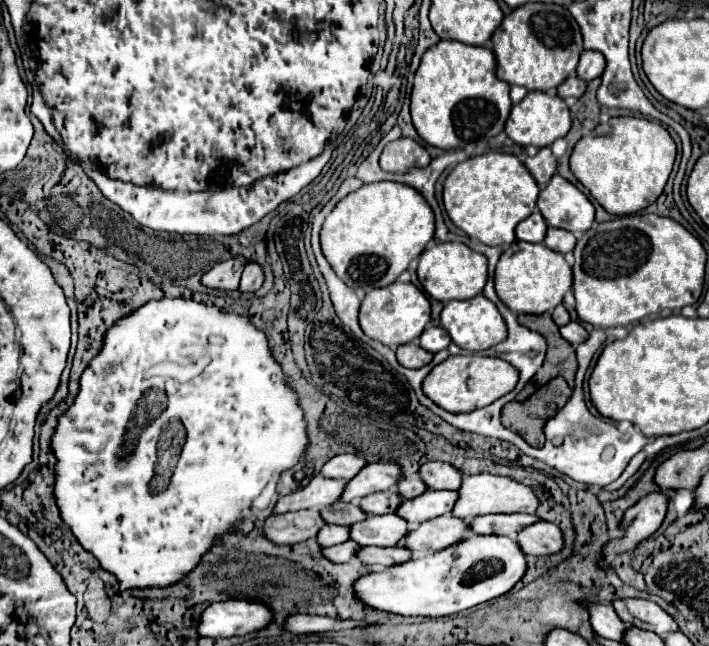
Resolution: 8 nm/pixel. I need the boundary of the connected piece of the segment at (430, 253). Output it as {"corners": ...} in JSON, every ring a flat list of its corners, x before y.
{"corners":[[443,242,435,244,433,248,427,248,421,254,417,274,425,292,431,298,441,302,469,300,483,292,483,286,487,282,487,258,479,252,473,252,469,246,461,242]]}

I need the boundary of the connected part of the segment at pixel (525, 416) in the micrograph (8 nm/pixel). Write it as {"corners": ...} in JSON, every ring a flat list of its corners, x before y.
{"corners":[[555,378,549,384,541,386,529,400,525,402,509,402,503,408,503,424,523,436,531,446,545,444,545,420,555,416,561,406,571,398,571,388,563,378]]}

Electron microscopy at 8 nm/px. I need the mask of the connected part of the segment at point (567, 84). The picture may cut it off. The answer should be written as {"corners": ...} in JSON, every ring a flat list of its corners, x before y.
{"corners":[[571,74,571,76,557,88,557,94,559,94,561,98,565,98,563,100,565,100,568,106,571,106,578,100,577,98,581,98,581,96,585,94,585,88,587,88,587,84,585,84,577,74]]}

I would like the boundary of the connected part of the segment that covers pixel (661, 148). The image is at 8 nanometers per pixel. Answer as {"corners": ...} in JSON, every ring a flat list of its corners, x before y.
{"corners":[[619,116,607,124,599,124,583,136,571,154,571,172,589,190,589,194,613,216,635,214,651,206,663,192,677,148,669,132,651,120]]}

